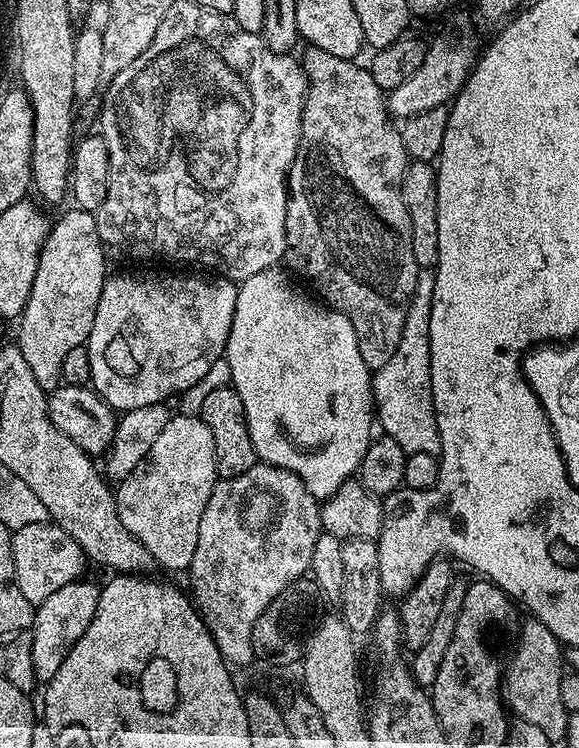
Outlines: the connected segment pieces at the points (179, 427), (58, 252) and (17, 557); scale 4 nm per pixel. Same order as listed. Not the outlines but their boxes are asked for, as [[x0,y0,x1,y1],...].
[[114,415,218,573],[18,207,106,394],[12,523,86,606]]

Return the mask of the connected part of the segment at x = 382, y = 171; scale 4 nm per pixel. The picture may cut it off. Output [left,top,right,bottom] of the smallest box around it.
[283,46,418,370]

